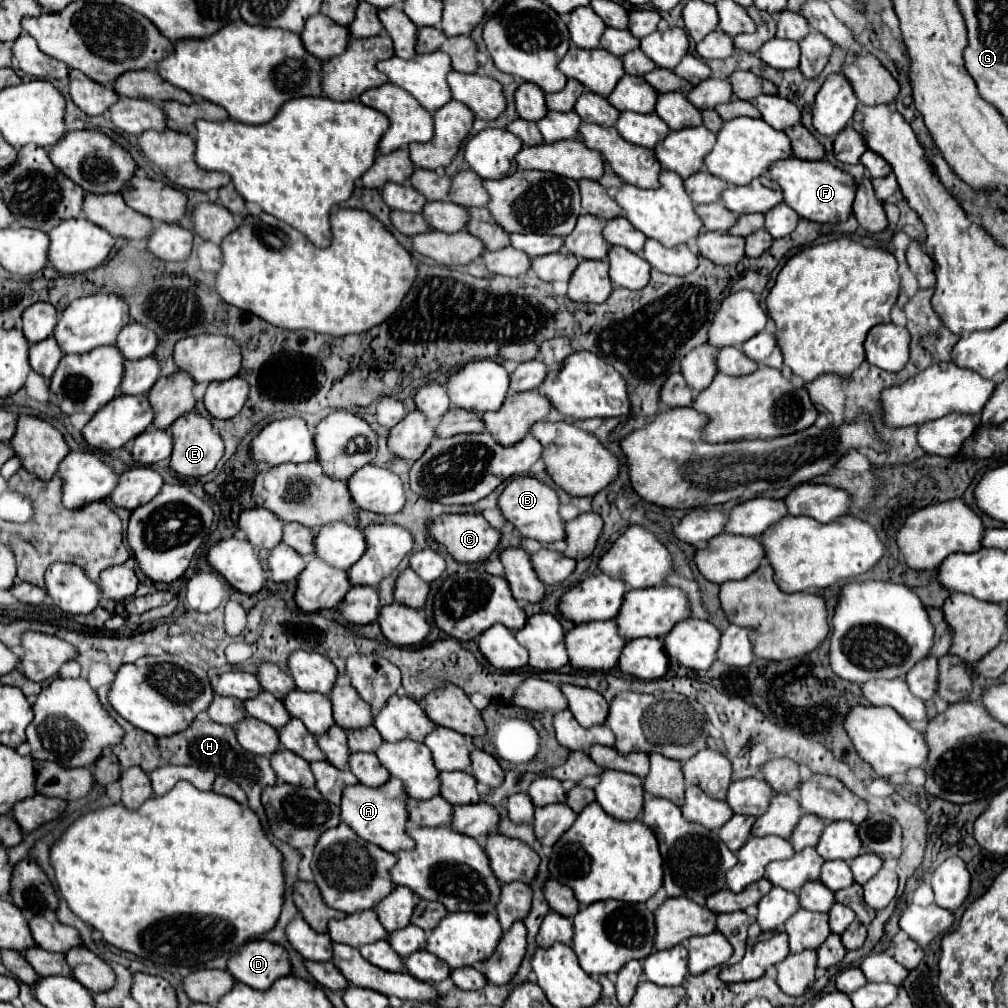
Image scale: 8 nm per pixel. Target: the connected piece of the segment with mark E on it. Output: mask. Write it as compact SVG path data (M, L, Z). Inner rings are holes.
M186 413L178 417L172 423L172 439L174 439L174 451L170 457L170 467L184 477L202 477L214 471L216 463L224 455L224 445L220 435L212 429L210 419L202 417L200 413Z

